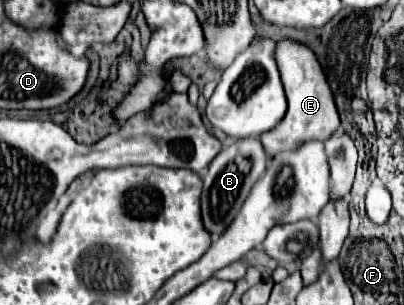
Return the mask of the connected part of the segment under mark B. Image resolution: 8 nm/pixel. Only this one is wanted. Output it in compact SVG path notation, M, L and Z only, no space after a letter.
M239 138L231 146L223 148L215 160L207 166L207 174L203 176L203 194L201 194L201 214L203 224L211 234L223 234L227 226L233 222L235 214L241 210L251 186L261 178L267 170L267 154L259 138Z

